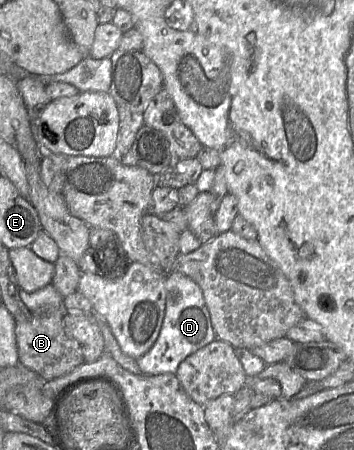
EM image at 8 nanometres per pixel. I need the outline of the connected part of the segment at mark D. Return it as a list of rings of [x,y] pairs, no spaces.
[[[173,271],[165,281],[165,314],[153,346],[136,359],[143,375],[176,374],[179,364],[189,355],[216,339],[210,313],[201,288],[190,277]]]

